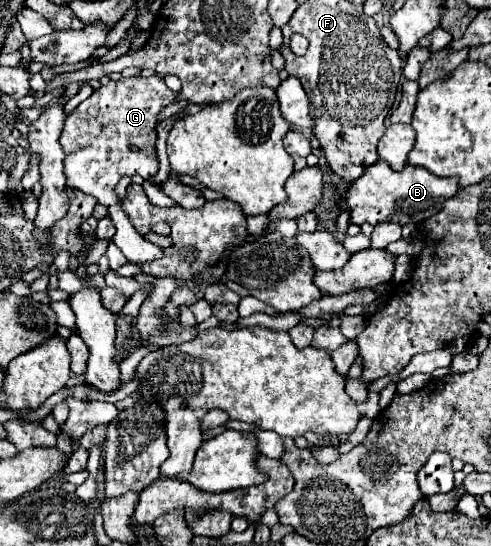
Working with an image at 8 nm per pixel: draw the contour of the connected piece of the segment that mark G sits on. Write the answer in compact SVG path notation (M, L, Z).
M122 77L120 81L110 81L108 85L96 89L86 101L82 101L66 119L64 131L60 135L60 145L66 153L64 173L68 177L66 185L80 189L98 199L98 203L108 205L110 219L116 227L114 243L132 263L144 263L160 259L162 249L144 237L140 237L130 225L128 217L122 215L114 187L120 177L142 175L150 179L158 173L156 157L156 123L162 109L178 99L178 93L168 89L164 79L152 77Z

